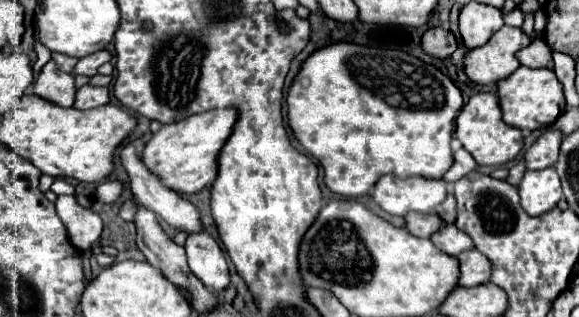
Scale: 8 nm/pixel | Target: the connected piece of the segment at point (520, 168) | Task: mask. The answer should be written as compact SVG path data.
M520 160L516 166L512 166L510 170L508 170L508 178L507 181L514 185L518 186L524 176L524 160Z

